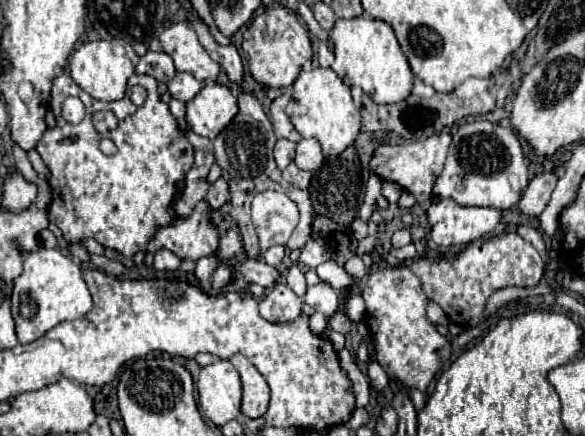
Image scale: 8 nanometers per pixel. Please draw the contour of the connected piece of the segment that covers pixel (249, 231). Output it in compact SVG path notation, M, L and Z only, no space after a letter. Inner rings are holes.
M242 93L238 97L238 115L232 119L232 123L214 139L214 157L216 157L216 163L222 167L222 177L228 181L230 185L230 211L232 211L232 217L236 219L238 227L240 227L240 233L242 233L242 239L244 239L244 249L248 253L248 257L256 259L256 257L262 257L262 251L260 251L260 243L258 243L258 237L256 237L256 231L254 231L254 225L250 221L250 203L254 199L256 193L260 191L266 191L266 189L272 189L272 191L284 191L288 193L288 197L298 205L300 209L300 223L296 227L296 237L300 235L300 239L304 235L310 233L312 229L312 219L314 219L314 209L312 209L312 203L310 203L310 197L308 197L308 191L302 191L302 189L296 189L296 187L290 187L284 179L282 179L282 171L276 167L274 163L274 157L272 157L272 149L274 149L274 143L276 143L276 135L272 131L272 123L270 119L264 115L262 111L262 105L260 101L252 95L252 93Z

